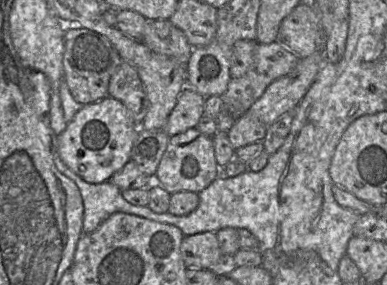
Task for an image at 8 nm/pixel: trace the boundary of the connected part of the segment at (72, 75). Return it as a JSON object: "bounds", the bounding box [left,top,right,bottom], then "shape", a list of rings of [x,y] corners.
{"bounds":[63,25,123,105],"shape":[[[66,25],[64,38],[63,74],[73,99],[87,105],[110,97],[110,78],[123,61],[112,43],[105,36],[80,25]]]}

